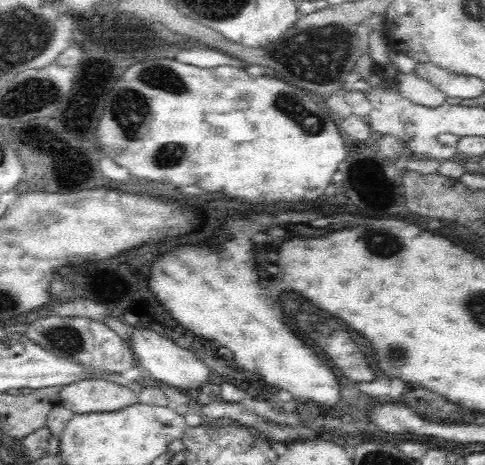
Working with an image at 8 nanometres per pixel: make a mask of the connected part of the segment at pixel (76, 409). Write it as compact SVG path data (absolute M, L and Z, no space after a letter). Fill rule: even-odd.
M92 379L66 385L60 394L60 401L61 406L74 415L118 412L139 403L138 395L130 388Z

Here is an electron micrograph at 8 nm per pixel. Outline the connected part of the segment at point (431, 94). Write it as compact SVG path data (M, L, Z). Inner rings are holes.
M398 73L394 82L400 94L412 104L426 108L438 108L445 103L446 96L442 92L414 73Z

